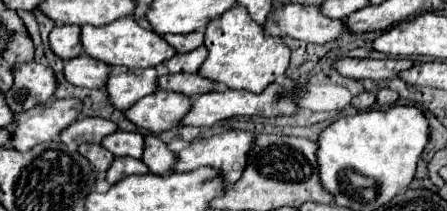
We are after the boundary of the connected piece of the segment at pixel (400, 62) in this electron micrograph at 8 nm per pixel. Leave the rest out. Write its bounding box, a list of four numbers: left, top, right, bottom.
[332,58,412,80]

